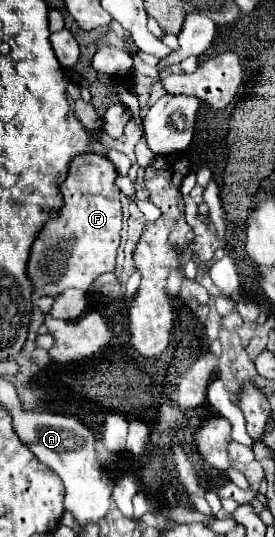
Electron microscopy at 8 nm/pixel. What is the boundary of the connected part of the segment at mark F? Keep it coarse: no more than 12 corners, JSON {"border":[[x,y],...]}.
{"border":[[97,153],[71,161],[63,209],[27,273],[37,295],[115,271],[121,191]]}

